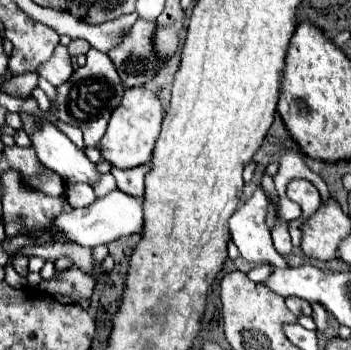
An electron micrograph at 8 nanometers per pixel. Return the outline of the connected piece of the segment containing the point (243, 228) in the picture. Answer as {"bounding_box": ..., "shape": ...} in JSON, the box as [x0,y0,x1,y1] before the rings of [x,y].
{"bounding_box":[229,181,287,268],"shape":[[[261,181],[249,201],[245,201],[229,219],[231,239],[237,245],[241,257],[249,263],[269,263],[273,267],[287,268],[287,261],[275,251],[271,233],[265,225],[267,197],[263,193]]]}

